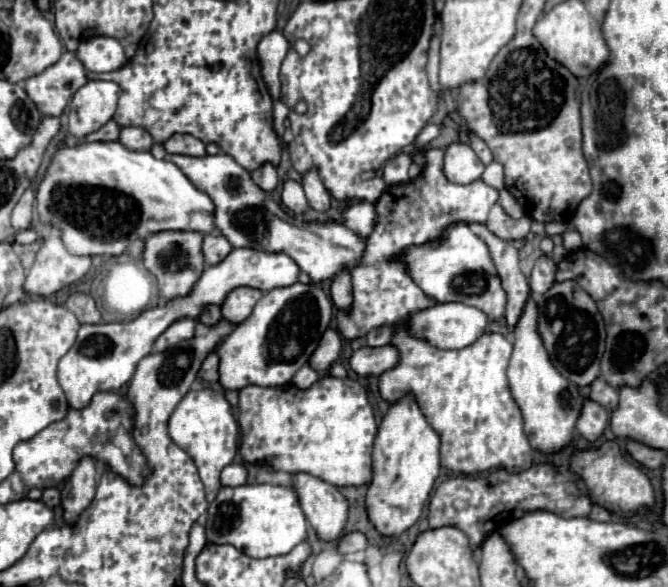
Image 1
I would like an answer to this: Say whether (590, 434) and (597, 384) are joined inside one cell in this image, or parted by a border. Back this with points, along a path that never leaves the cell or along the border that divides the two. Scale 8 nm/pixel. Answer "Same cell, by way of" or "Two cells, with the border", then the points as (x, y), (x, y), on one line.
Two cells, with the border (586, 397), (588, 399), (594, 400), (595, 402), (598, 402), (599, 404), (601, 404), (601, 406), (604, 406), (610, 413)

